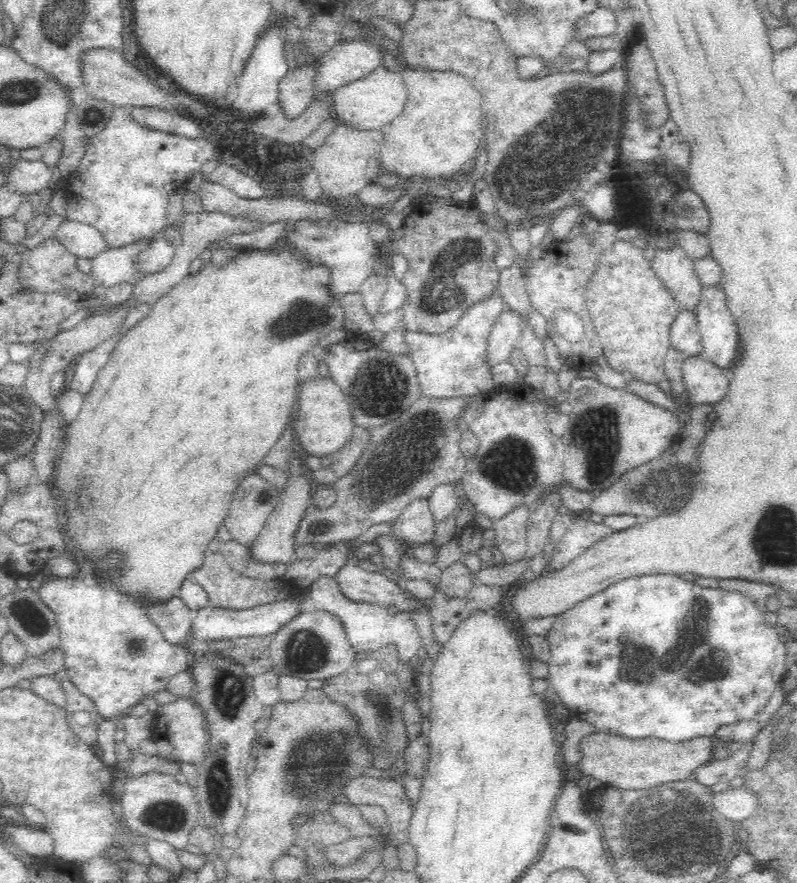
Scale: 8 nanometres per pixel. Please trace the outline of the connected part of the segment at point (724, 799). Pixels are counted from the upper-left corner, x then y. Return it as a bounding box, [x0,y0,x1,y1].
[711,783,754,825]

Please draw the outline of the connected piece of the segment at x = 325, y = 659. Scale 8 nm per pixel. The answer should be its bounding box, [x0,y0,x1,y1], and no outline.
[269,608,357,680]

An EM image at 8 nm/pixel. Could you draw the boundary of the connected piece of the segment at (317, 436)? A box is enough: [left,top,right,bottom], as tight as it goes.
[291,376,355,458]

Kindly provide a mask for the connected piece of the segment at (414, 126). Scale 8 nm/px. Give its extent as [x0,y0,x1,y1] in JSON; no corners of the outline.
[378,71,484,182]

